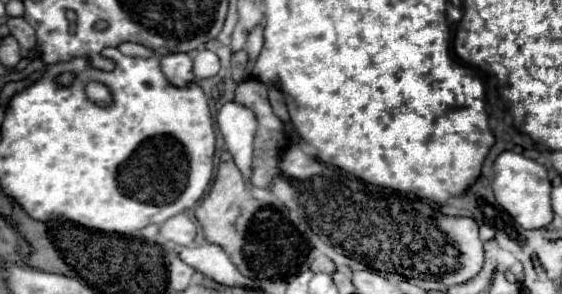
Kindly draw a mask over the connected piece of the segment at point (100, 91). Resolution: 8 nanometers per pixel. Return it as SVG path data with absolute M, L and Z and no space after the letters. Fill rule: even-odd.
M88 83L85 86L88 98L91 98L95 104L100 106L109 106L111 104L111 93L107 92L107 88L103 84Z

